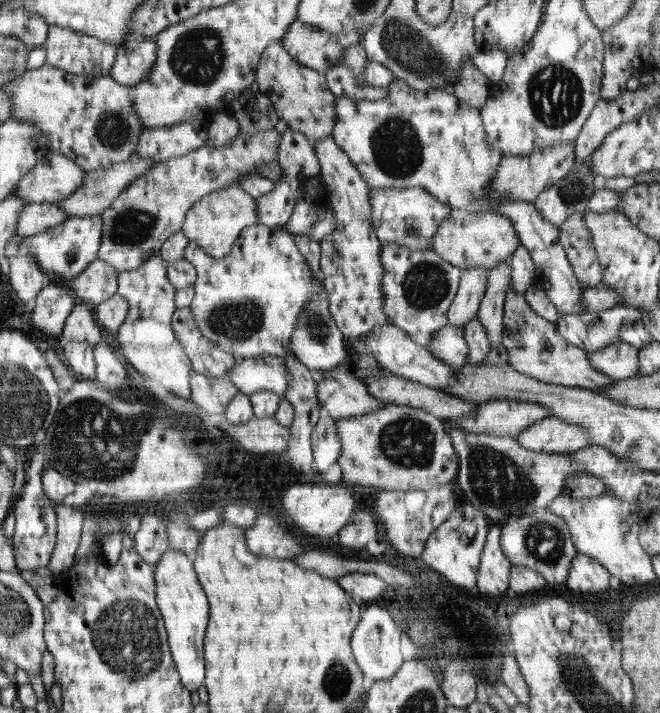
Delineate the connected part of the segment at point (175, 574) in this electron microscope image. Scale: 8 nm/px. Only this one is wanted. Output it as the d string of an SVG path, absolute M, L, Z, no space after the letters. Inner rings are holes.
M168 548L156 564L155 572L158 608L161 608L162 616L165 616L173 661L179 670L181 684L196 693L200 686L205 685L204 641L206 622L209 622L209 600L206 600L206 593L202 592L196 578L197 572L194 572L190 558L184 552Z

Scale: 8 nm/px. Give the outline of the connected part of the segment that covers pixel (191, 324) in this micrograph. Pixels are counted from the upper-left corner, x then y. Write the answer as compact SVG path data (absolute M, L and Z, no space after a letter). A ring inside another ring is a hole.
M189 307L174 311L173 332L177 335L184 352L188 354L193 371L197 373L224 377L238 360L234 354L222 350L212 340L202 336Z

